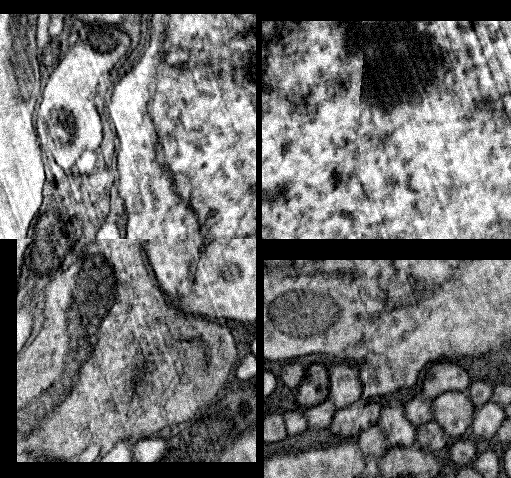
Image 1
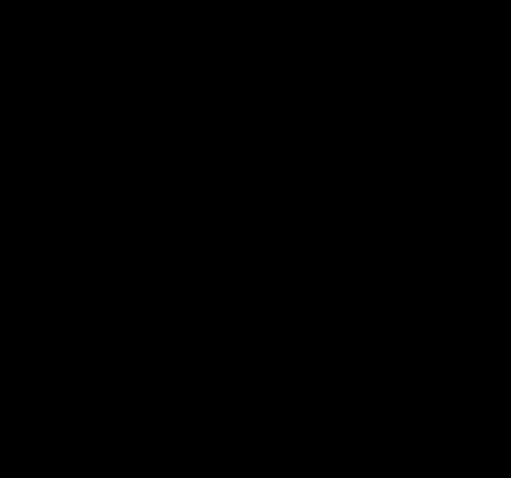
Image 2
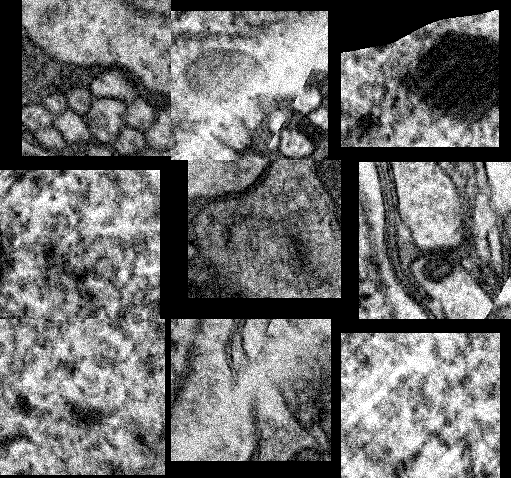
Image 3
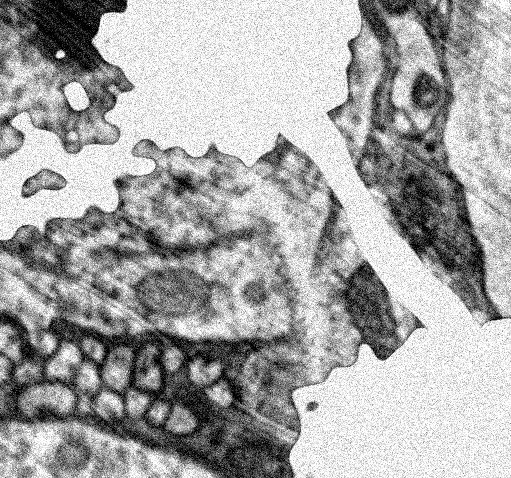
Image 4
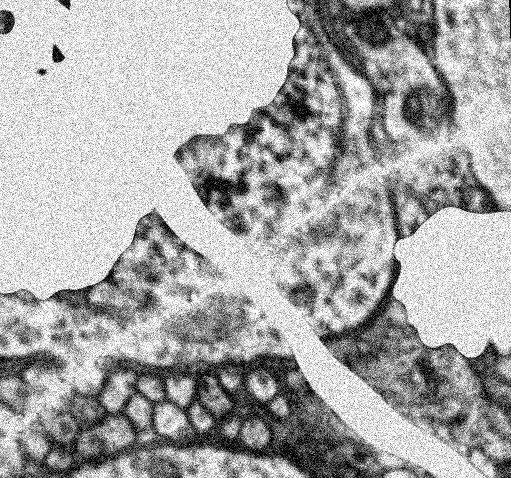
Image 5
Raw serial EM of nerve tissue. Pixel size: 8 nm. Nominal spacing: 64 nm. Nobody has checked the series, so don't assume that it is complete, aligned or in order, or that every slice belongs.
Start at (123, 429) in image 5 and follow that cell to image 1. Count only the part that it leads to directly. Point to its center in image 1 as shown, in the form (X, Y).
(399, 462)

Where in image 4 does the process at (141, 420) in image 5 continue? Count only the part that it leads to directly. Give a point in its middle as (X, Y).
(87, 382)

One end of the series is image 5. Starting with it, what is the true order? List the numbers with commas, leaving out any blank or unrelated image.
5, 3, 1, 4

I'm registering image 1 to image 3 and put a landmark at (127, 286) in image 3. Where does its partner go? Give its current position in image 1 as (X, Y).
(213, 47)

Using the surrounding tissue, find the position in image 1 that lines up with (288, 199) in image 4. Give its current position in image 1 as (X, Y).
(166, 226)

